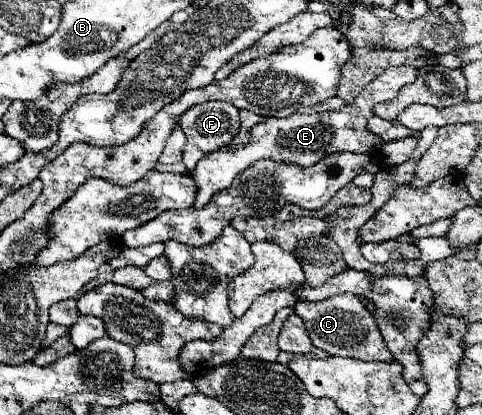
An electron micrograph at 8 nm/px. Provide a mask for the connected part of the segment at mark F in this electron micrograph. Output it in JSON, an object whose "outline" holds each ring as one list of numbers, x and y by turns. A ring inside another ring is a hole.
{"outline":[[206,102,206,104,198,104,190,110,186,110,180,118,180,128,182,132,186,134,188,142,186,142,186,148,184,148,184,164,188,170,192,170,198,160,202,156,206,156,208,152,214,152,226,144,232,142,234,134,238,134,238,128,240,128,240,116,238,116,238,108,234,108,232,104,228,102]]}

